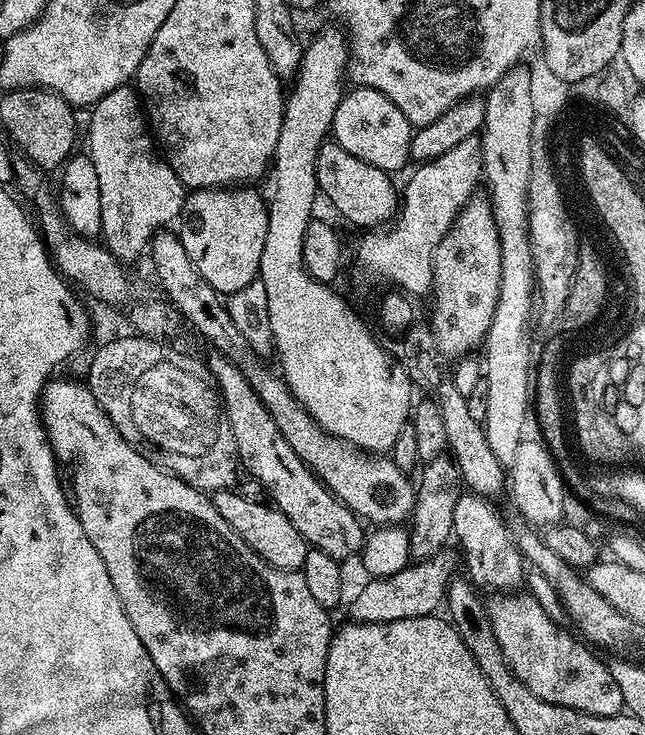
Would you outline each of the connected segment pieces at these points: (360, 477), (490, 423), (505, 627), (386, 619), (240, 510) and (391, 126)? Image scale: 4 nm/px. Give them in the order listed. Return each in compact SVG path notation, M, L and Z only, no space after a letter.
M172 230L156 232L150 245L152 268L156 271L156 280L160 283L161 288L159 291L166 297L168 303L176 309L183 319L185 316L192 323L193 330L206 343L213 344L216 347L213 349L219 355L224 356L227 360L240 367L246 382L250 382L254 394L258 394L258 398L262 398L262 406L266 406L266 410L270 410L270 418L274 418L274 426L278 426L278 430L282 430L282 438L286 438L286 442L290 442L291 448L294 449L294 454L298 454L298 458L302 458L302 462L311 468L312 473L324 483L325 488L332 495L337 496L350 511L355 512L360 517L361 521L367 522L369 525L403 525L411 517L412 508L416 505L416 490L413 481L408 481L410 479L409 473L399 469L387 455L369 454L357 444L351 444L348 440L343 440L334 434L330 434L322 426L318 426L318 422L314 422L314 418L310 418L308 411L294 398L294 394L288 388L283 375L277 374L275 371L272 373L264 365L265 361L257 356L246 338L242 336L240 329L234 324L234 319L231 318L231 314L228 312L228 307L222 299L221 293L216 292L214 286L210 286L210 282L206 282L206 278L202 278L202 274L198 274L198 266L194 266L194 262L190 262L190 257L186 255L186 250L182 250L182 242L179 235L175 231L168 231Z
M528 66L511 68L500 81L487 89L484 96L484 126L479 133L480 163L482 180L488 183L487 199L492 202L494 222L498 226L498 238L502 250L502 286L498 306L494 310L494 322L490 322L490 330L482 345L482 379L486 382L488 397L486 398L486 418L482 421L486 440L498 462L510 466L514 462L514 454L518 454L518 446L525 439L524 423L530 420L530 404L528 408L528 392L530 396L530 377L534 372L534 348L528 337L528 319L534 316L534 293L536 290L536 273L532 269L532 251L528 237L528 183L530 182L530 138L531 126L534 123L534 109L530 102L530 74Z
M520 590L491 598L493 600L489 599L486 604L488 617L510 670L531 692L538 694L538 698L554 706L566 706L595 716L619 716L625 711L622 690L618 690L607 663L600 661L583 639L572 637L566 629L560 628L564 626L552 620L533 596Z
M441 550L429 560L409 563L408 567L398 570L398 574L383 578L372 578L360 588L360 593L352 600L353 621L362 624L389 624L402 618L422 618L431 616L436 607L445 603L448 585L454 579L452 560L447 551Z
M221 490L212 496L212 504L218 510L218 514L222 514L226 522L230 522L230 526L244 539L246 546L250 546L250 550L254 550L265 562L275 568L291 572L303 569L310 547L306 538L298 534L294 522L290 522L286 514L279 512L271 503L263 503L247 500L246 497L239 496L236 490Z
M353 87L351 91L349 96L347 93L341 99L334 114L331 139L342 146L346 154L354 154L354 158L362 158L362 162L370 162L370 166L378 166L378 170L396 174L404 163L409 163L413 124L402 110L398 110L398 106L394 106L394 102L390 102L390 98L386 98L386 94L373 88Z

